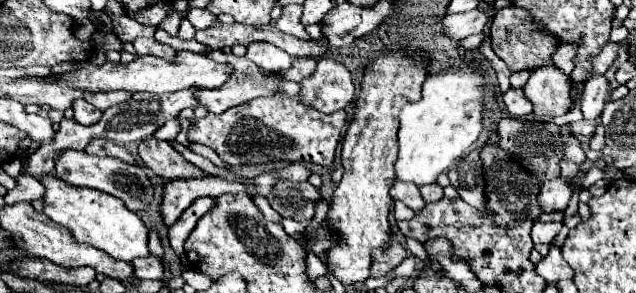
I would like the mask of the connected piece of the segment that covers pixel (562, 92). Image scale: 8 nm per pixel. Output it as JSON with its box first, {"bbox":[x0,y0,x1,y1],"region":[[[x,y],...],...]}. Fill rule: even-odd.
{"bbox":[523,67,571,121],"region":[[[557,67],[535,69],[527,79],[523,93],[541,121],[565,115],[571,107],[571,81]]]}

